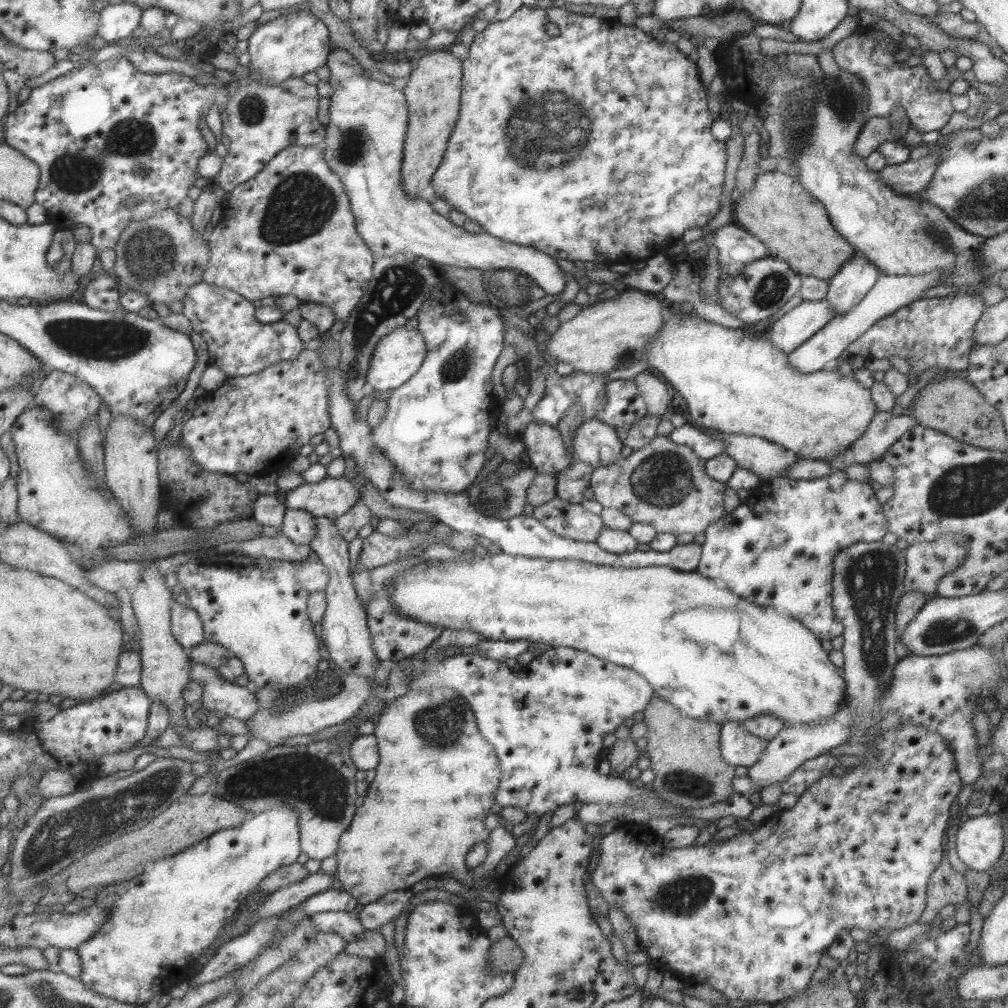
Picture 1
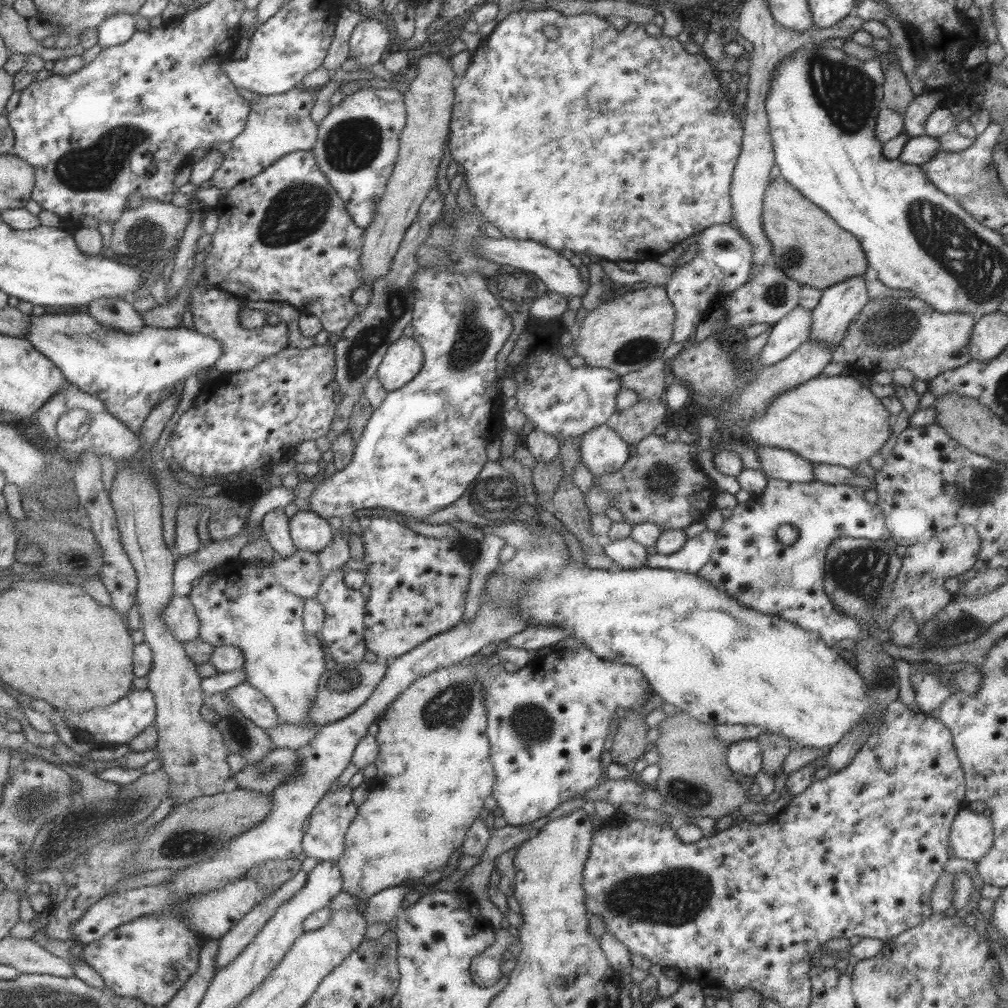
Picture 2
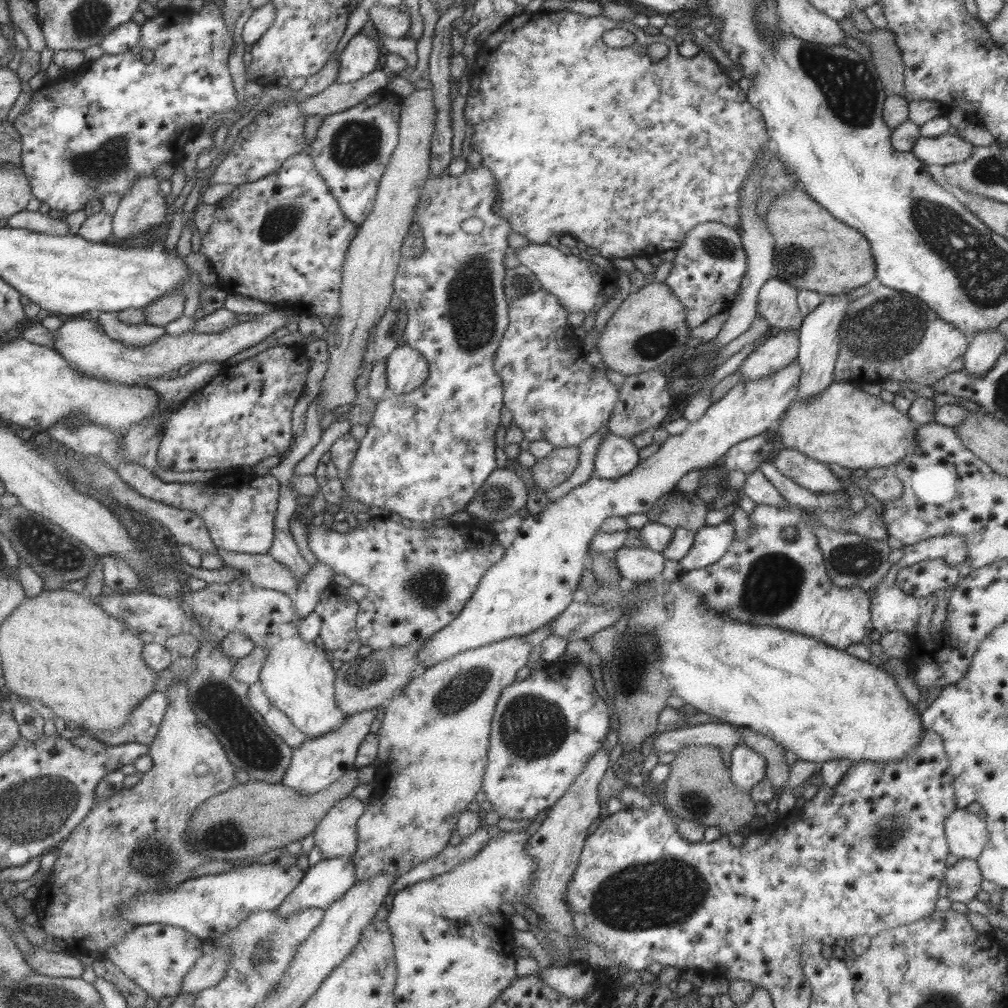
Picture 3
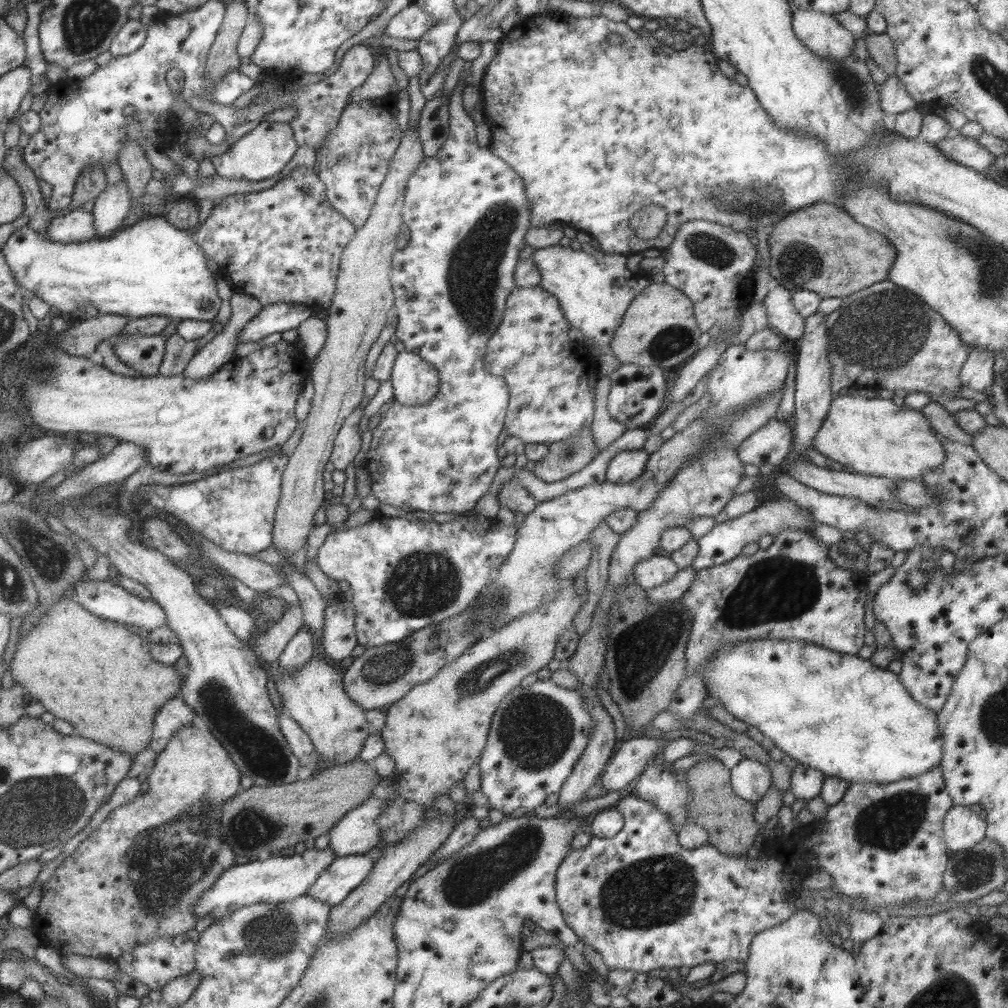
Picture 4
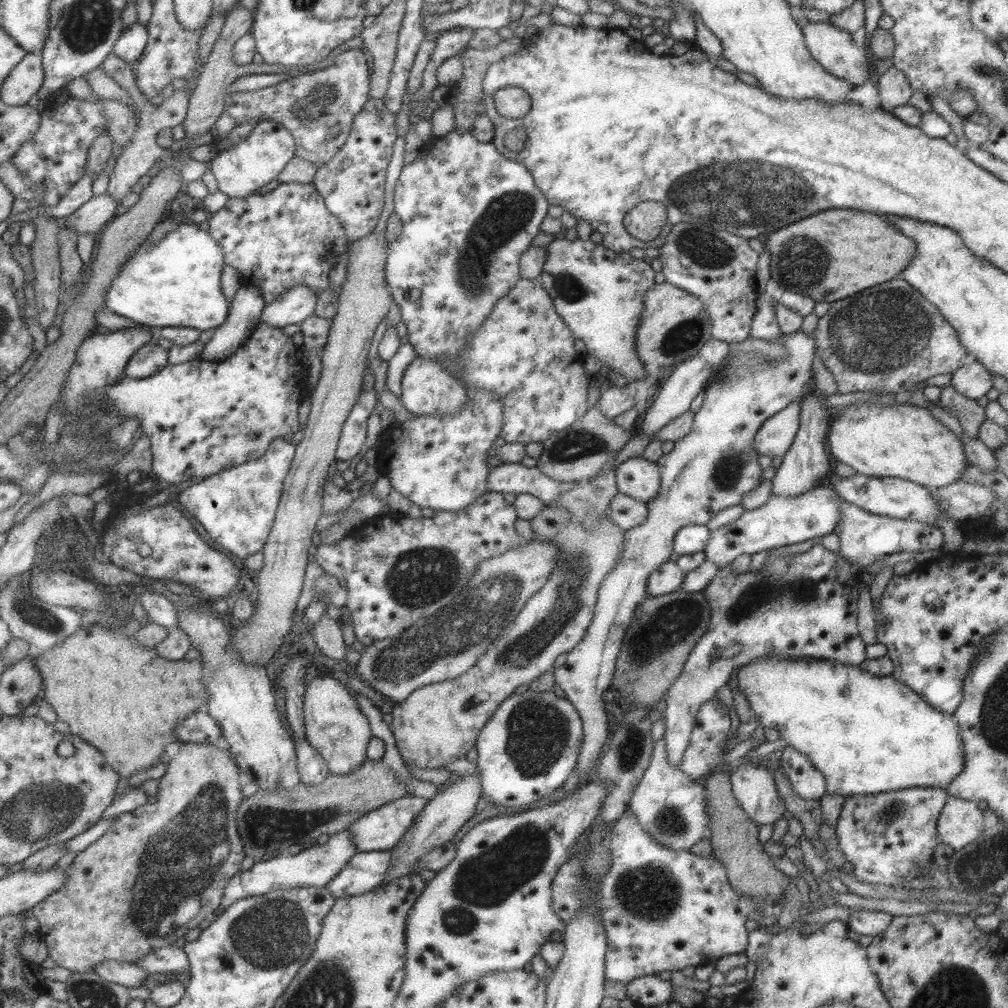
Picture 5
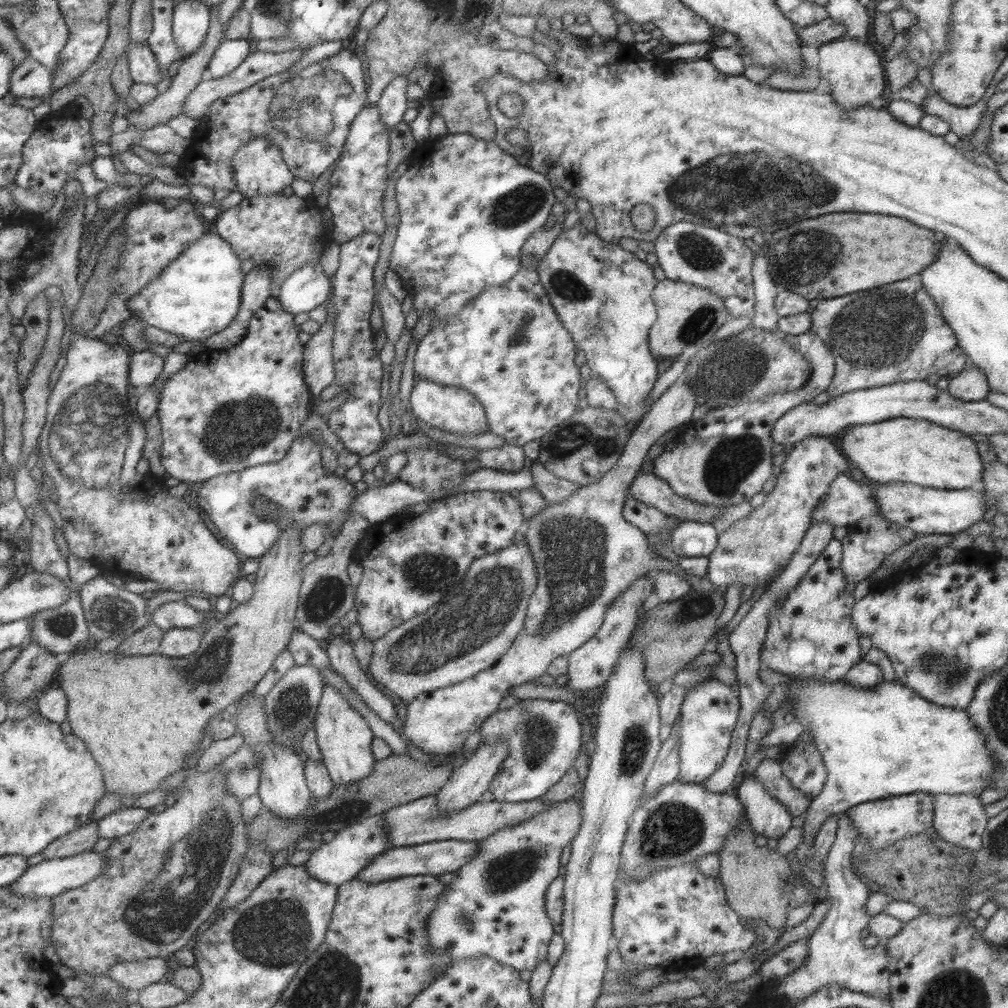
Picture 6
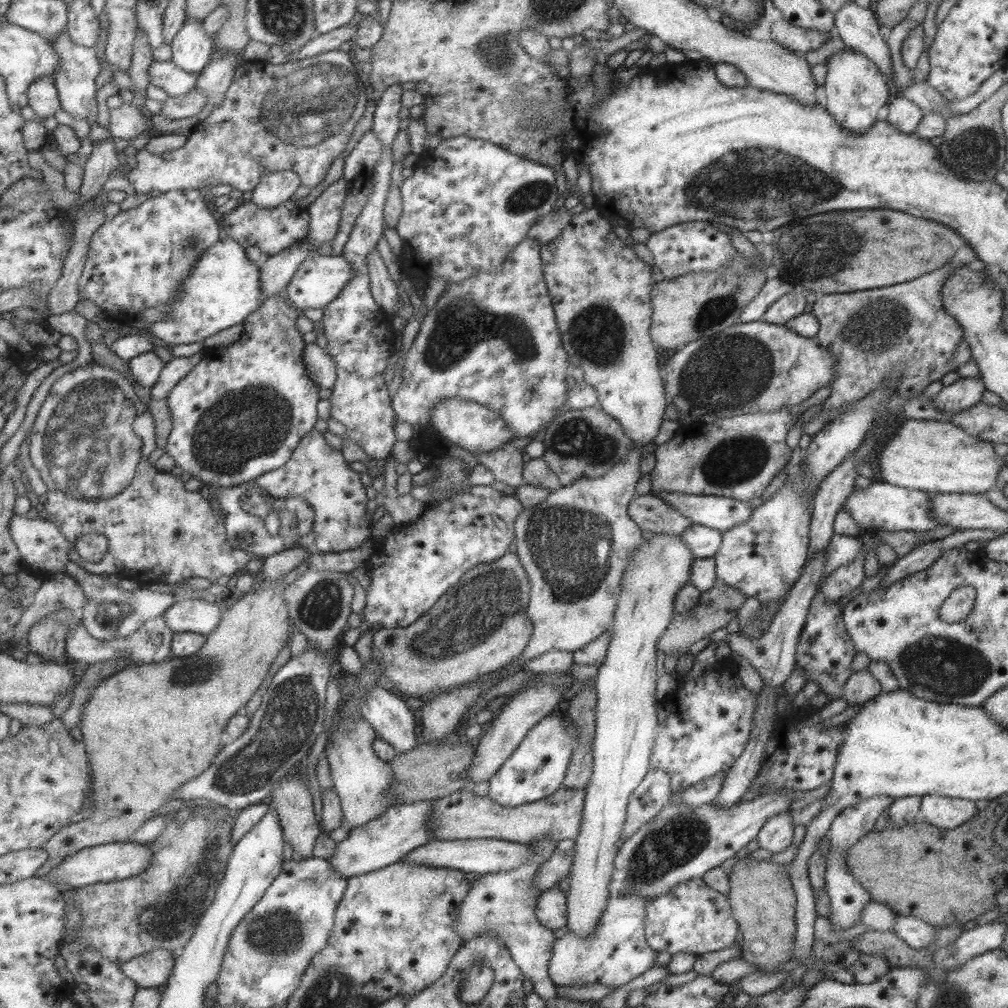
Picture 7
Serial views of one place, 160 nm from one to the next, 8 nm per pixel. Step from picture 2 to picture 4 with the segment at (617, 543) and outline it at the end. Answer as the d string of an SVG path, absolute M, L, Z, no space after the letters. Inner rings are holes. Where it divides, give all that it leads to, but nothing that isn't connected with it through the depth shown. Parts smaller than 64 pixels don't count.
M653 555L633 566L633 582L641 590L652 589L671 581L679 570L669 557Z

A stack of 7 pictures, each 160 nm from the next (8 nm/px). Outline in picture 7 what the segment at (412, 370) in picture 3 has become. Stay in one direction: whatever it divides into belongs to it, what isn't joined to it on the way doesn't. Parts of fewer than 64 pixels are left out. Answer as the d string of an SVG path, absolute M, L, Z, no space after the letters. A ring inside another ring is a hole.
M457 397L439 399L432 404L428 421L439 436L457 444L467 453L489 452L503 445L509 438L513 437L509 427L497 416L496 412L489 410L471 399L459 399Z

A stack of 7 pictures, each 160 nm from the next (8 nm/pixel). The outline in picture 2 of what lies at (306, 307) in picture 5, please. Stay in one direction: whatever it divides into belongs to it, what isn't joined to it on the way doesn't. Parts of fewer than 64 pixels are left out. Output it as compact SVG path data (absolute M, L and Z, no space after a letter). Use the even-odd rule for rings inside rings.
M49 309L41 315L30 314L24 338L61 371L67 383L97 396L105 410L125 424L138 438L142 434L143 421L159 402L160 396L171 392L175 388L175 382L183 383L187 376L196 375L200 370L208 368L221 354L218 340L183 326L155 328L145 325L140 331L126 333L98 323L87 313L64 314L61 310Z

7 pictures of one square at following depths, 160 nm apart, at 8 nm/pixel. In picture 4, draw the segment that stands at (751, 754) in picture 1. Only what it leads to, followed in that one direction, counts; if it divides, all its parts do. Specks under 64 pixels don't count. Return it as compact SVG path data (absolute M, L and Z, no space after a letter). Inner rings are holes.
M743 757L730 769L732 791L753 806L771 784L770 768L758 760Z

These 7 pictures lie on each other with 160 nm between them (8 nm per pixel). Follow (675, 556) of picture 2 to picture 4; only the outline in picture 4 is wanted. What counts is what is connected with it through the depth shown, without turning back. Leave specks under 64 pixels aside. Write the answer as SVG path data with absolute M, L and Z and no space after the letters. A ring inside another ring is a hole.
M784 497L761 502L745 515L721 523L714 523L713 529L696 541L699 552L697 552L697 556L693 557L689 567L697 571L729 562L741 552L744 546L757 542L764 533L775 538L781 526L799 530L799 532L807 532L807 528L814 524L816 524L815 519L807 511L799 509L799 506L793 505Z

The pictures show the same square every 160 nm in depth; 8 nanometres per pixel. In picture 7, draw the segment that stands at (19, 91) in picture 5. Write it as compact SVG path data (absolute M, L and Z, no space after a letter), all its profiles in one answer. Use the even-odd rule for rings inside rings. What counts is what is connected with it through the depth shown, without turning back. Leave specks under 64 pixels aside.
M49 75L34 78L27 88L28 106L41 118L60 109L58 95Z

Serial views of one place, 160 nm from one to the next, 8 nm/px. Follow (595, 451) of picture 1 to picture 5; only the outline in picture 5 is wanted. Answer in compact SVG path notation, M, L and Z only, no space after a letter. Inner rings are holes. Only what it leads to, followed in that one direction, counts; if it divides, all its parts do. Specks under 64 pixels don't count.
M633 456L616 466L614 479L619 493L646 504L659 490L660 472L654 462Z

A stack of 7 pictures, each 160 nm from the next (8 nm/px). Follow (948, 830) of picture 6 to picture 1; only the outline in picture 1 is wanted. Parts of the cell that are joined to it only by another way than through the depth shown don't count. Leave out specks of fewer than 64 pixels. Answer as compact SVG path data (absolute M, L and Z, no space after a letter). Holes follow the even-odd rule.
M998 813L967 818L955 835L959 860L971 870L992 870L1003 850L1003 828Z

